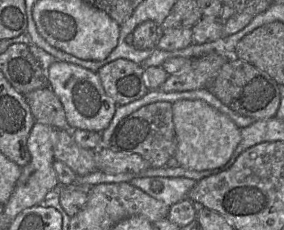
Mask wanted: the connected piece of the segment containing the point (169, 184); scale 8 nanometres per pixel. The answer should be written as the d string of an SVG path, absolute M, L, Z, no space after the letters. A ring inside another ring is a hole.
M134 177L129 183L151 197L171 206L186 199L197 181L184 177Z

